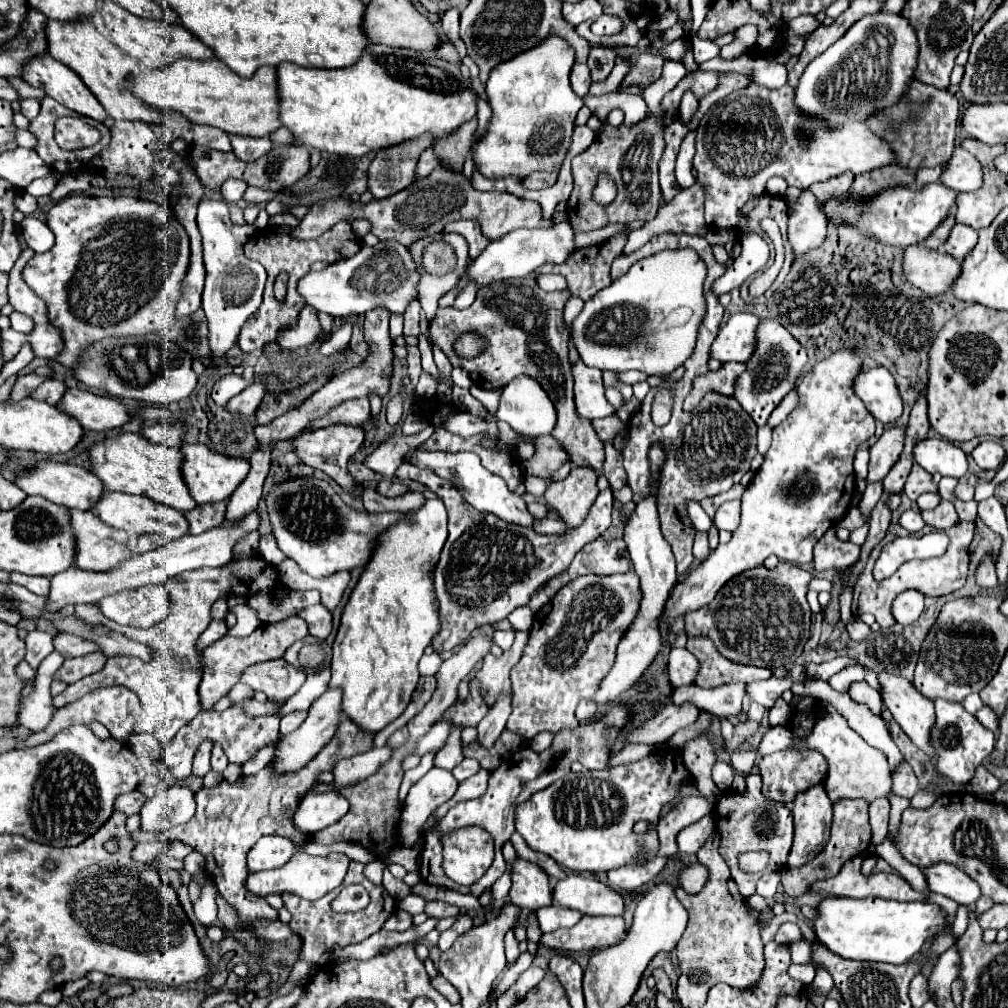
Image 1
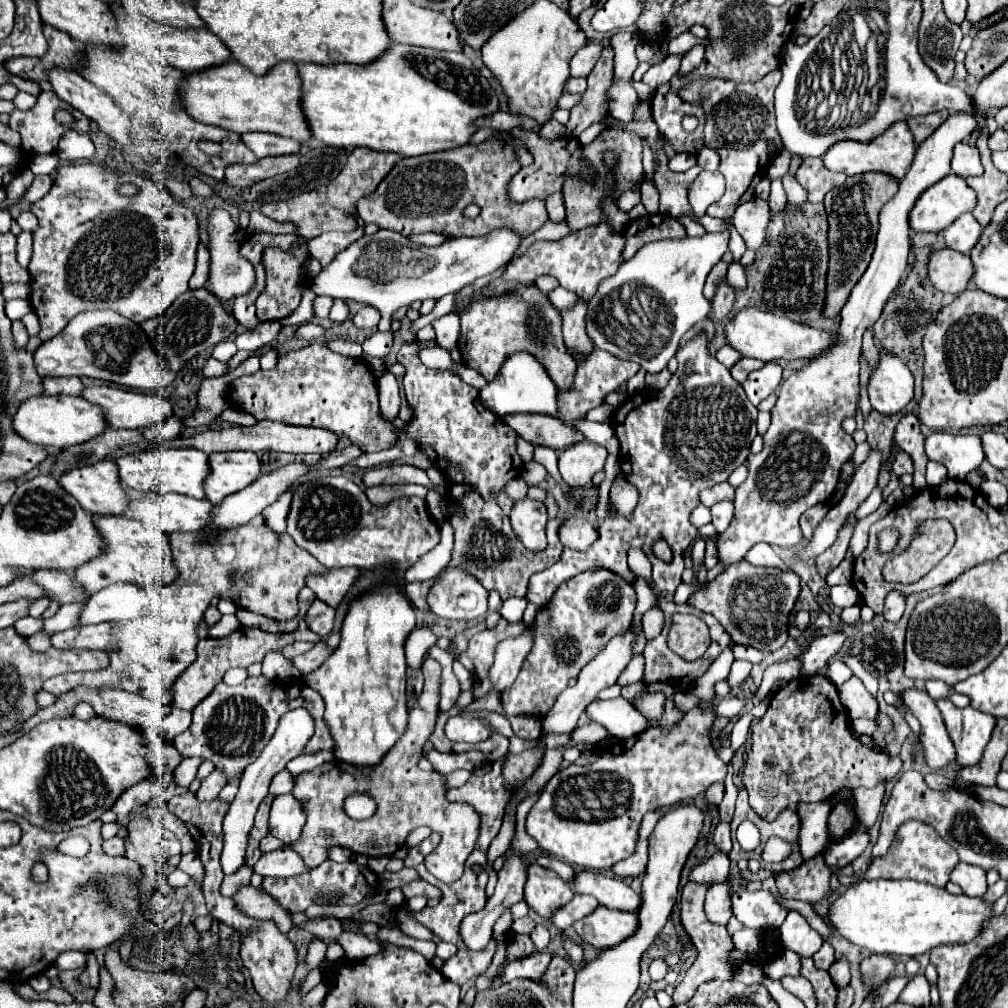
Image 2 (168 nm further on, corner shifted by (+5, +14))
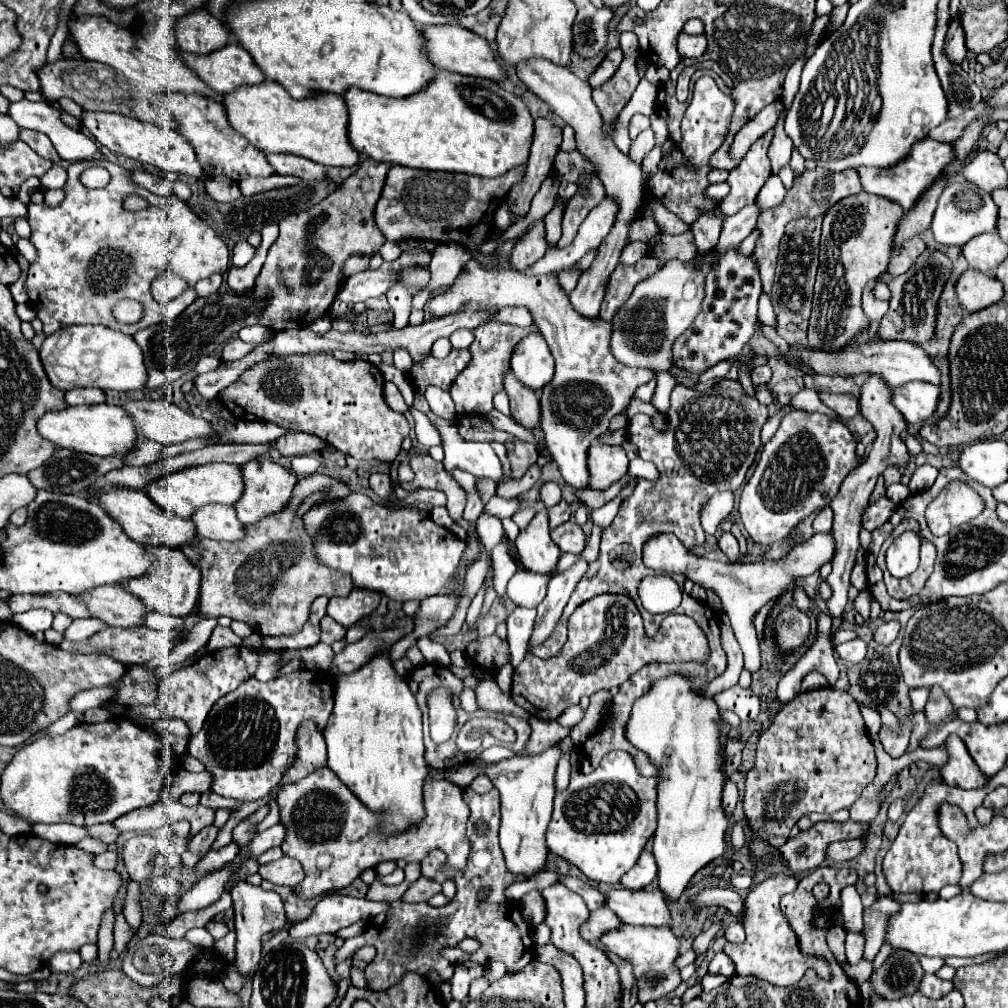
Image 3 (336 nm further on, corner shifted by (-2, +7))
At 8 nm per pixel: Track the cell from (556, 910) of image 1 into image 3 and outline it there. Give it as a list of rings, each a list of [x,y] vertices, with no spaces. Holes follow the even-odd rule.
[[[602,906],[596,912],[590,912],[588,920],[580,926],[580,936],[588,942],[596,942],[600,938],[600,934],[616,928],[618,924],[620,924],[620,920],[616,918],[616,914],[612,910],[608,910],[606,906]]]

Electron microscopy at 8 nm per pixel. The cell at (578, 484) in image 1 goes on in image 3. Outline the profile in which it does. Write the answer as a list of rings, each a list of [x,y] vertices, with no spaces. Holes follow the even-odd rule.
[[[592,444],[588,448],[588,486],[592,490],[606,490],[614,482],[618,482],[628,470],[628,458],[620,446]]]

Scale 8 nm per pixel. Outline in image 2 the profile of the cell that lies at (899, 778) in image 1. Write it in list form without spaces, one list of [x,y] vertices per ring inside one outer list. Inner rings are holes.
[[[805,675],[805,677],[797,677],[793,681],[789,681],[787,685],[783,685],[773,697],[771,697],[771,703],[769,703],[769,709],[767,713],[755,721],[751,725],[751,747],[749,747],[749,753],[747,753],[747,761],[745,761],[745,769],[743,769],[743,785],[749,793],[749,805],[751,809],[765,821],[775,821],[779,817],[781,811],[785,811],[787,807],[795,809],[799,803],[815,803],[815,801],[827,801],[831,799],[835,793],[839,793],[841,789],[857,789],[857,787],[875,787],[879,781],[889,781],[893,779],[897,773],[901,771],[901,759],[895,757],[895,755],[889,755],[889,753],[883,753],[879,749],[869,749],[865,747],[859,739],[853,737],[851,733],[851,721],[849,721],[849,715],[845,711],[845,707],[841,705],[839,701],[839,693],[837,693],[837,687],[823,675]]]

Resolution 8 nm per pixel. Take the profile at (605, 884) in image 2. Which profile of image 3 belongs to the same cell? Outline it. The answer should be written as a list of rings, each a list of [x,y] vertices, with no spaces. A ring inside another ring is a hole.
[[[612,888],[606,892],[604,906],[616,912],[624,924],[670,926],[670,912],[662,892]]]

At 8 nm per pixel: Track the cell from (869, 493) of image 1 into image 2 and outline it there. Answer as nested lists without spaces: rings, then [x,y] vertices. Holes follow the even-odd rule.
[[[845,525],[845,527],[839,531],[837,541],[835,541],[821,557],[817,557],[815,563],[817,563],[817,573],[821,575],[821,579],[825,579],[827,573],[829,573],[831,569],[835,569],[835,567],[843,561],[851,535],[853,535],[853,525]]]

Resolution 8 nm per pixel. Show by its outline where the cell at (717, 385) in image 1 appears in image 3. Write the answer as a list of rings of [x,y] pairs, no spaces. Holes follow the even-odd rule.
[[[768,364],[756,366],[756,368],[752,370],[752,384],[754,384],[754,390],[758,390],[758,386],[766,386],[766,384],[770,382],[770,378],[772,378],[772,370],[770,370]]]

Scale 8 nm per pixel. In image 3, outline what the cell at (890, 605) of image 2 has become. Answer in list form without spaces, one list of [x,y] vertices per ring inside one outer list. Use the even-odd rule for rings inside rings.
[[[890,620],[890,622],[882,622],[880,626],[874,628],[874,638],[880,644],[890,644],[890,642],[896,640],[898,632],[900,632],[900,622],[898,620]]]

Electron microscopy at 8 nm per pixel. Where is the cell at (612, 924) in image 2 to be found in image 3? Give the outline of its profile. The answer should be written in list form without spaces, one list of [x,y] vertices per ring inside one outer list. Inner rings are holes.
[[[620,924],[616,932],[604,932],[600,942],[620,958],[632,962],[634,976],[640,986],[640,1002],[658,1000],[662,996],[672,994],[680,984],[680,974],[672,968],[672,962],[678,958],[678,938],[670,928],[648,928],[648,926],[630,926]]]

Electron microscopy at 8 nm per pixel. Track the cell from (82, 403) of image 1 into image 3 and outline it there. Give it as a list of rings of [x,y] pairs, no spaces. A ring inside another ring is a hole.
[[[130,400],[124,402],[124,410],[134,418],[140,434],[164,446],[214,432],[206,420],[186,414],[182,408],[166,400]]]

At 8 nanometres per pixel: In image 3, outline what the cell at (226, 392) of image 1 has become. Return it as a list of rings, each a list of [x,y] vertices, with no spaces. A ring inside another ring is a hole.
[[[206,356],[206,358],[202,358],[202,360],[196,364],[196,372],[198,372],[198,374],[206,374],[206,372],[216,370],[218,366],[220,366],[220,360],[218,360],[218,358]]]

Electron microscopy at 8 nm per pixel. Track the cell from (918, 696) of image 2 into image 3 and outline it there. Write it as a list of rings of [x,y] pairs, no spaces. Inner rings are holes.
[[[948,736],[944,746],[948,752],[948,762],[938,768],[942,782],[958,788],[980,788],[986,784],[988,778],[980,772],[958,736]]]

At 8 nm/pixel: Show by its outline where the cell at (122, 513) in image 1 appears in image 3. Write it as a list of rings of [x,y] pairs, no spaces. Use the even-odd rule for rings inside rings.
[[[206,504],[198,508],[190,520],[194,522],[196,534],[210,540],[238,540],[244,536],[244,524],[236,518],[232,506]]]

